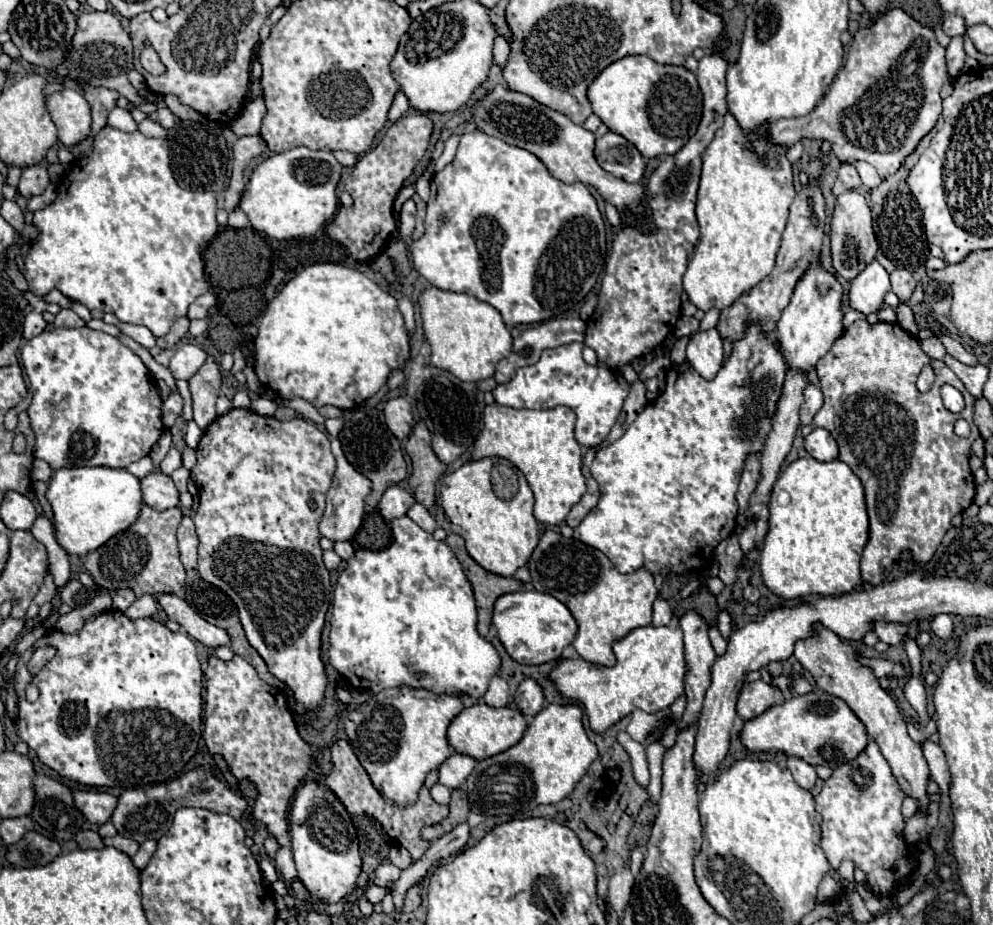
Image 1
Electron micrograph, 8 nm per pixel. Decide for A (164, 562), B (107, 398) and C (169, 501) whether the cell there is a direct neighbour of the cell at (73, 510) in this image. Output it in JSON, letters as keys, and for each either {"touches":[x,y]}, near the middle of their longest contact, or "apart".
{"A":{"touches":[115,534]},"B":{"touches":[89,466]},"C":{"touches":[141,492]}}

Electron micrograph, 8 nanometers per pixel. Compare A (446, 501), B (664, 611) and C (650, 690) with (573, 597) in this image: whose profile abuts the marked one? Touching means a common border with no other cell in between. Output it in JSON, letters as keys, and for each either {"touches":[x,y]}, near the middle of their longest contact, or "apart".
{"A":{"touches":[535,547]},"B":{"touches":[652,609]},"C":{"touches":[612,647]}}

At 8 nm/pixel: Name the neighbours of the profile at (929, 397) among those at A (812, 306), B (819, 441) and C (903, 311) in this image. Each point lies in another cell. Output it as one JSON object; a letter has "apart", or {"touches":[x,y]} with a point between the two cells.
{"A":{"touches":[829,347]},"B":{"touches":[831,436]},"C":{"touches":[905,329]}}

